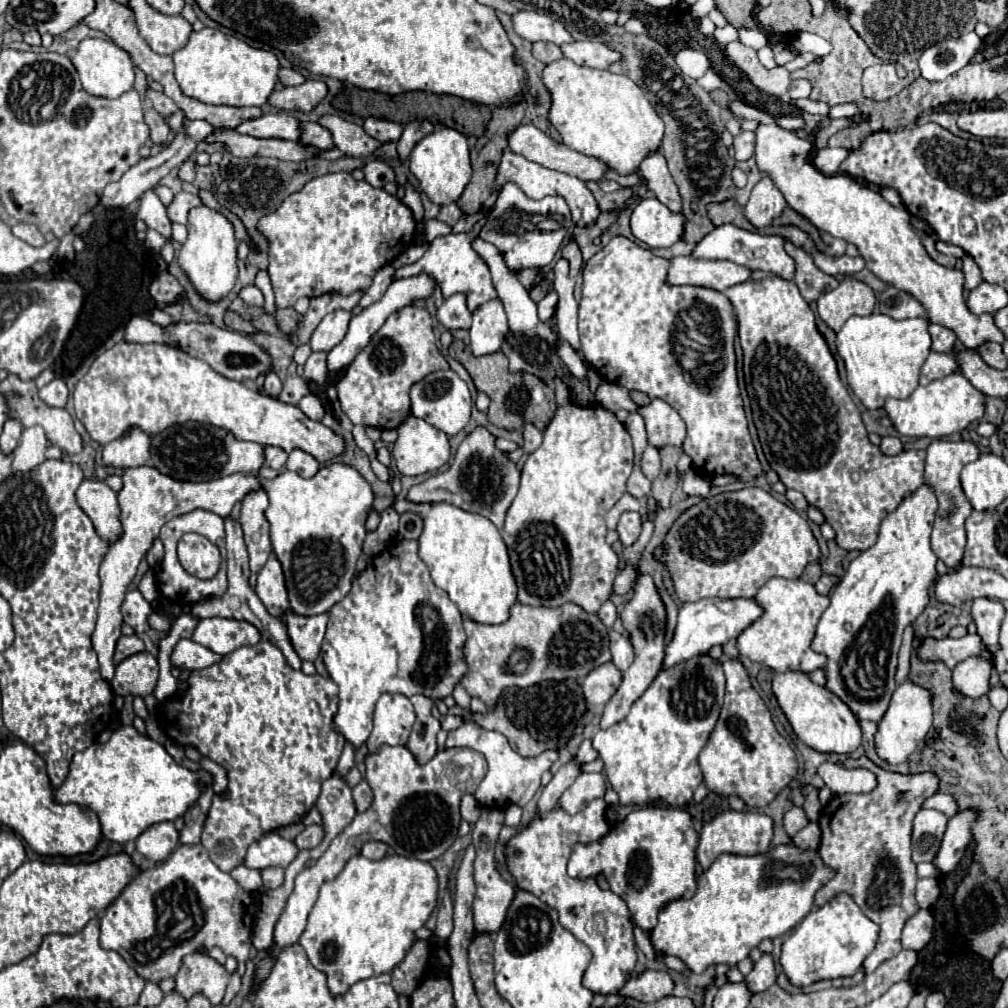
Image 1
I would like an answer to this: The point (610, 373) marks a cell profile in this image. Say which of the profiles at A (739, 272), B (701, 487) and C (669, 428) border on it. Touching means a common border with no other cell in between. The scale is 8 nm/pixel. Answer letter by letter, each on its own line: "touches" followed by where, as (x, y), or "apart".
A: touches (688, 285)
B: touches (701, 473)
C: touches (678, 414)

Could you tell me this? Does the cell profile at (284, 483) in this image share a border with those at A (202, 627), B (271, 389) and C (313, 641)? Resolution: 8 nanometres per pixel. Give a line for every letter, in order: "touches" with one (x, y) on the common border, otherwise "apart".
A: apart
B: apart
C: touches (306, 615)

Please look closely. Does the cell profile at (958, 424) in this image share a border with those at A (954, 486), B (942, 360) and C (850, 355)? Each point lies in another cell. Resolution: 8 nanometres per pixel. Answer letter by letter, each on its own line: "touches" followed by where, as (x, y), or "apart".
A: touches (943, 437)
B: touches (939, 378)
C: touches (900, 398)

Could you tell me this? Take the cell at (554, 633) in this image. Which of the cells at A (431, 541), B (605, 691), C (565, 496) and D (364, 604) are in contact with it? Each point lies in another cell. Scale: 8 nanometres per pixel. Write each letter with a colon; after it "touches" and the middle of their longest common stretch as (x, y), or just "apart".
A: touches (485, 622)
B: touches (595, 668)
C: touches (558, 607)
D: touches (462, 649)

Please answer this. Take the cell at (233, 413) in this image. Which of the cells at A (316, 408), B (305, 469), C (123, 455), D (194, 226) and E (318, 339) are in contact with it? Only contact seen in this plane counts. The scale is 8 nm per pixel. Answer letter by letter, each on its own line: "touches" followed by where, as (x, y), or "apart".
A: touches (306, 414)
B: touches (306, 452)
C: touches (126, 430)
D: apart
E: apart

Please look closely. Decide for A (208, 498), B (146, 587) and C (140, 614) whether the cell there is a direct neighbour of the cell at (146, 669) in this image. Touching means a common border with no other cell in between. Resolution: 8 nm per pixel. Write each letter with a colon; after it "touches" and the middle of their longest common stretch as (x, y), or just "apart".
A: touches (114, 673)
B: apart
C: apart

